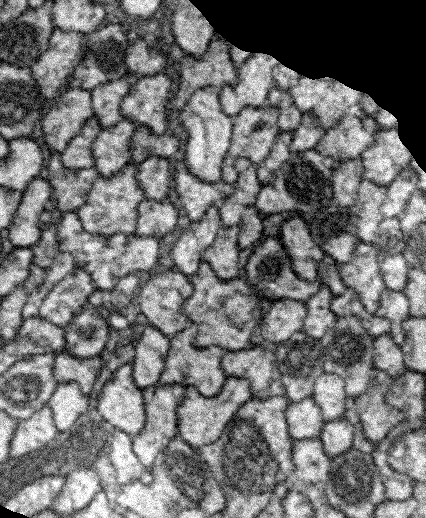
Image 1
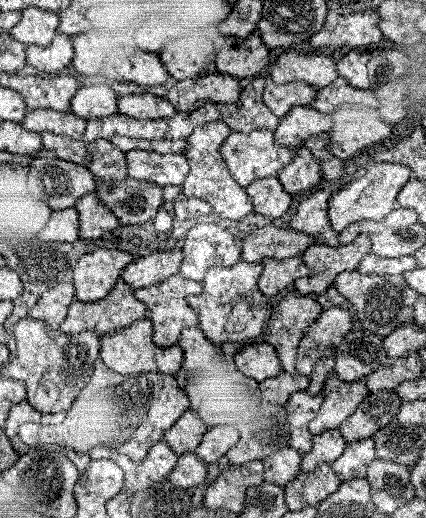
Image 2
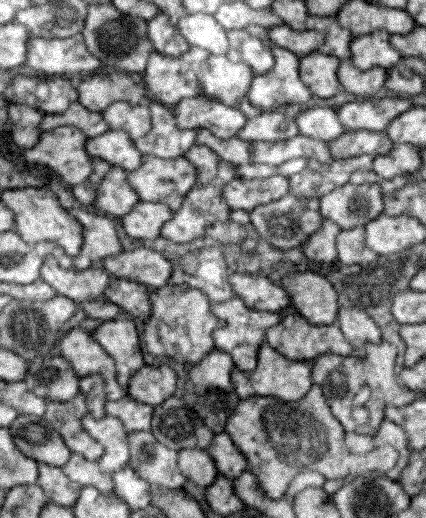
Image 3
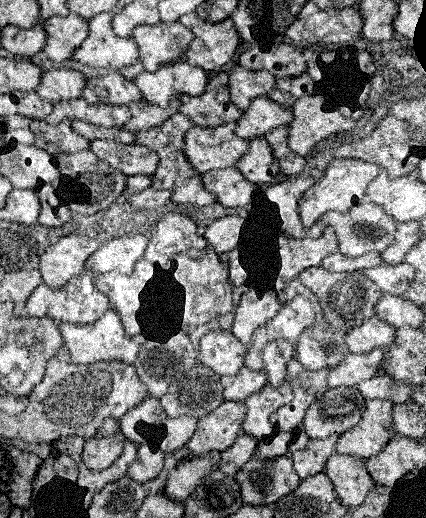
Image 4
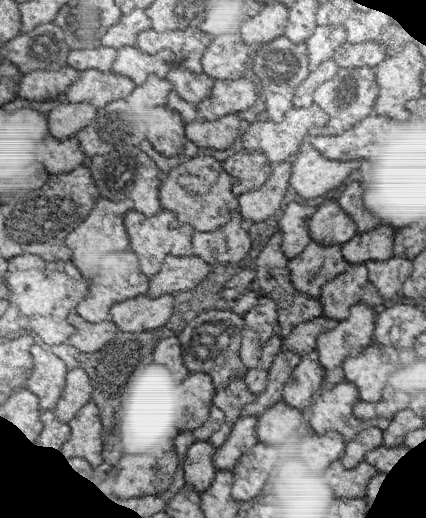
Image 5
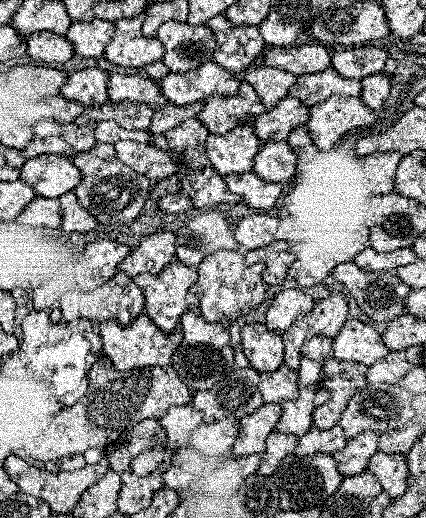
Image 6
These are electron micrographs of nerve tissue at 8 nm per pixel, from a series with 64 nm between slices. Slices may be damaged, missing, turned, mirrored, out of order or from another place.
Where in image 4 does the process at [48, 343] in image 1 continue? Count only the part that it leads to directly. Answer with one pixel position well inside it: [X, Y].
[53, 139]

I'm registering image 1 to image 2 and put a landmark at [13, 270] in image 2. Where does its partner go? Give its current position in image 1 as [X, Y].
[72, 472]

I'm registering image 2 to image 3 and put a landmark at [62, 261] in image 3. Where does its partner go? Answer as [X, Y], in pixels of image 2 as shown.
[349, 235]

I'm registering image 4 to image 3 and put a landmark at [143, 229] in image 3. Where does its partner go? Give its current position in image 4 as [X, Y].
[236, 199]

